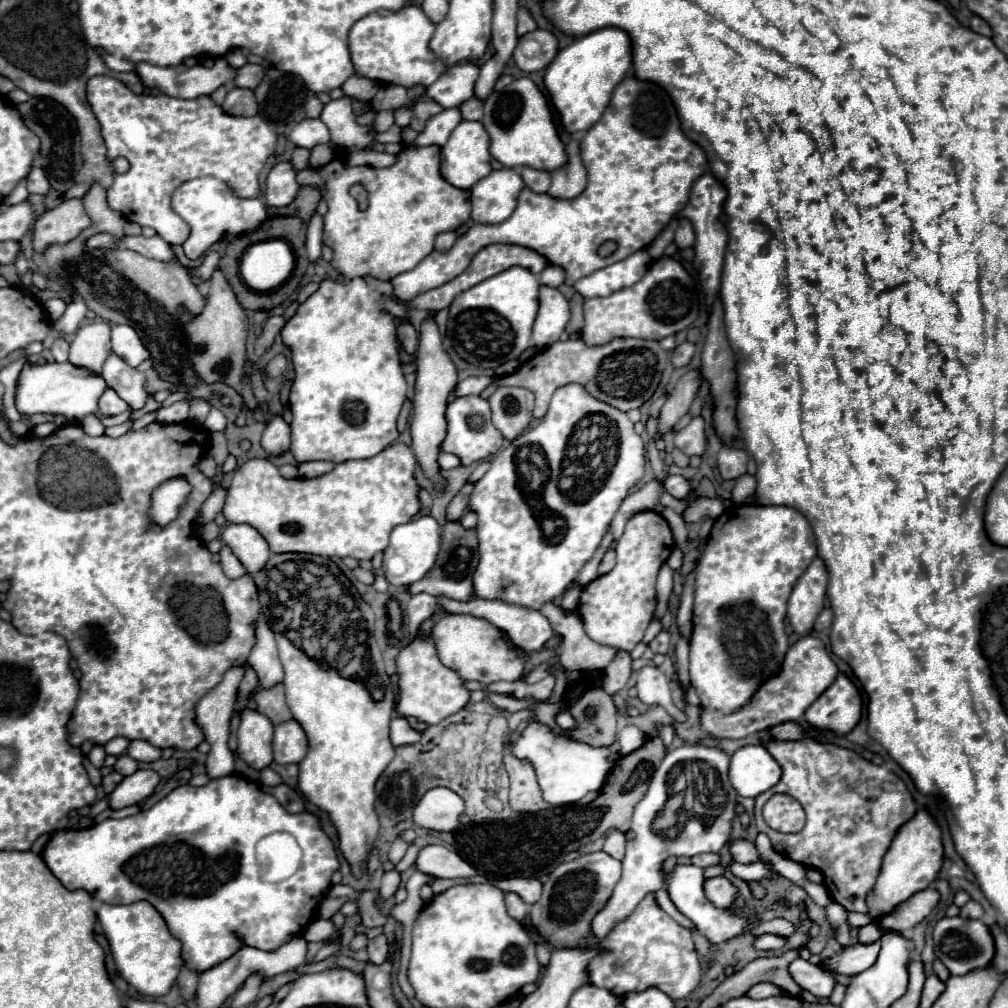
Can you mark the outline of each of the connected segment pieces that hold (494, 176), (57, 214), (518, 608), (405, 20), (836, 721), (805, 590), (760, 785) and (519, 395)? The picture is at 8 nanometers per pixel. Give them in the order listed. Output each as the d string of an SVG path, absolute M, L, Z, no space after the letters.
M515 169L491 171L471 187L471 219L481 225L503 223L515 211L523 187L523 179Z
M67 199L59 207L45 211L33 231L33 247L65 245L89 227L89 217L81 199Z
M439 597L439 605L443 605L445 609L451 609L453 613L471 613L471 615L477 615L477 617L483 617L483 619L491 621L493 625L503 629L517 647L527 649L527 651L539 651L543 647L543 643L553 635L551 623L537 609L529 609L529 607L523 607L523 605L511 605L511 603L505 603L505 601L489 601L489 599L479 599L479 597L471 599L467 603L451 601L447 597Z
M405 5L399 13L387 15L367 15L351 27L349 49L357 69L357 75L375 79L387 85L431 85L441 73L447 71L447 65L439 61L429 51L429 39L433 37L435 25L425 17L421 7Z
M839 673L833 685L805 711L805 721L821 731L847 735L859 721L863 699L855 683Z
M817 557L799 577L789 597L787 617L797 635L809 635L813 631L813 623L825 603L825 587L827 587L827 569L823 561Z
M747 745L731 755L729 777L741 797L757 797L779 783L781 767L763 745Z
M497 387L489 397L493 425L509 441L517 439L533 419L533 393L521 387Z

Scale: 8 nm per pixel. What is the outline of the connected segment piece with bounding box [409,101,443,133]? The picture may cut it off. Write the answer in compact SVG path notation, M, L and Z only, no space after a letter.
M419 101L413 105L413 119L411 119L409 127L419 133L419 129L423 129L423 125L427 123L427 119L433 117L435 113L441 113L441 111L443 111L443 107L435 101Z

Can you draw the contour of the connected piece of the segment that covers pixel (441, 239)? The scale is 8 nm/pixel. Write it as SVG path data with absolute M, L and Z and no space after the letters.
M451 231L451 233L441 233L441 235L437 237L437 241L435 241L435 249L441 251L441 253L443 253L443 251L449 251L449 249L453 247L455 239L457 239L455 231Z

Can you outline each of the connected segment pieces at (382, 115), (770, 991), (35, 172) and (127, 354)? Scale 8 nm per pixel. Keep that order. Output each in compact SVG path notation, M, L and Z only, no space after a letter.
M379 111L375 121L373 121L373 127L377 133L383 133L387 131L391 125L395 123L395 111Z
M757 983L747 993L747 997L753 997L753 999L765 999L765 997L775 997L775 995L787 995L787 993L773 983Z
M33 167L31 173L27 175L27 189L29 193L39 193L39 195L45 195L49 191L49 181L41 167Z
M113 325L111 343L113 343L113 351L119 353L119 357L123 357L123 361L127 361L127 365L131 367L137 367L145 359L149 359L147 347L143 345L137 331L129 325Z

